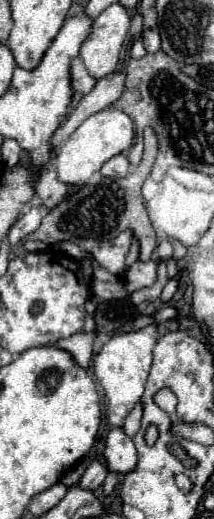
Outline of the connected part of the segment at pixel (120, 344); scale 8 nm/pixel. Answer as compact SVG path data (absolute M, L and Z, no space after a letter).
M164 306L156 312L155 323L138 332L128 334L116 334L112 336L100 350L100 354L94 356L94 374L100 382L100 386L106 392L108 398L108 420L114 426L122 426L126 414L132 410L132 406L142 398L144 384L152 366L152 348L156 344L156 325L167 320L177 320L178 312L172 306Z

